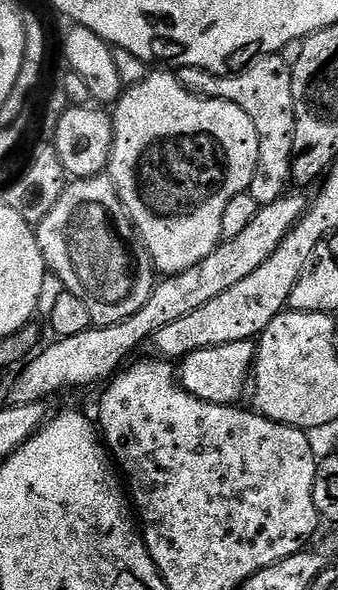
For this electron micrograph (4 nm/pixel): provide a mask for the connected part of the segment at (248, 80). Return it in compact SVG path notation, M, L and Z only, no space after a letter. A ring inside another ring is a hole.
M274 54L254 60L243 72L233 76L215 76L202 68L177 68L179 83L198 96L227 100L239 106L255 124L259 136L259 161L248 192L258 206L269 205L286 193L293 174L295 102L293 101L293 70L284 55Z

